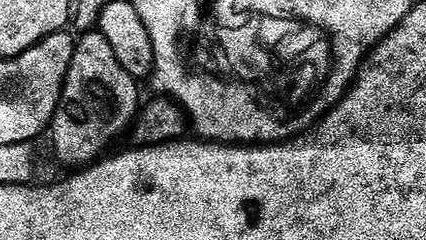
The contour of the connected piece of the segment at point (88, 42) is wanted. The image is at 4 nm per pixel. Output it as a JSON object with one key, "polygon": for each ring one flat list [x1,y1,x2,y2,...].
{"polygon":[[84,33,76,41,59,106,51,117,49,135,55,145,56,160,71,166,67,168,82,168,96,161,106,151,103,149,134,123,141,109,139,86,137,79,125,72,121,60,117,60,103,34]]}

